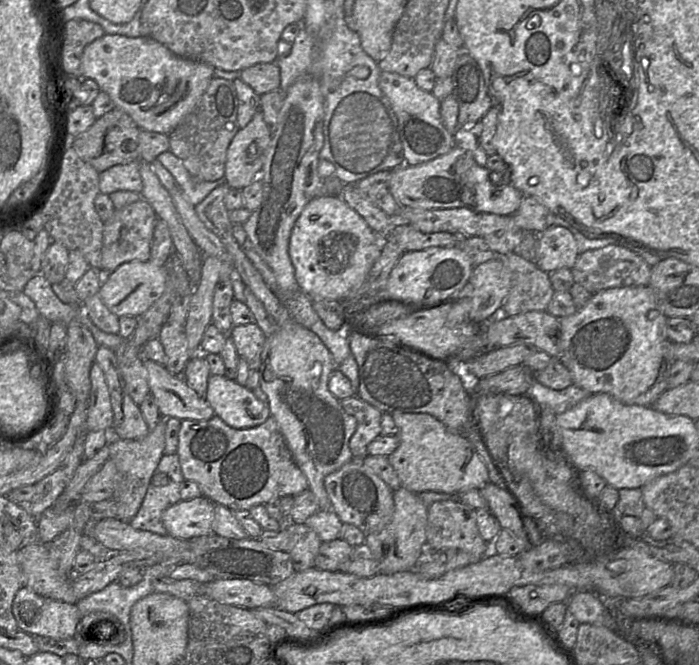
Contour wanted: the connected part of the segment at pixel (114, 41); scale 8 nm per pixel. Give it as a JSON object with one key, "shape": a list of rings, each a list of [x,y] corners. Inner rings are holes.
{"shape":[[[104,34],[88,44],[81,58],[82,78],[96,81],[116,107],[124,110],[140,127],[169,135],[193,110],[214,77],[215,67],[182,58],[150,37]]]}

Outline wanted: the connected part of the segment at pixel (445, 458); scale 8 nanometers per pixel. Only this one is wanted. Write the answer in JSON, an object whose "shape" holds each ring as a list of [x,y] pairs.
{"shape":[[[393,411],[391,416],[398,427],[396,436],[399,446],[387,458],[401,482],[401,487],[416,494],[458,494],[480,489],[489,483],[484,461],[462,433],[448,429],[427,413]]]}

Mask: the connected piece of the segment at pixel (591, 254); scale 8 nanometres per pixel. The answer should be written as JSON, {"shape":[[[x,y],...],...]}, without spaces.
{"shape":[[[609,245],[579,254],[571,272],[575,283],[595,294],[616,287],[647,286],[650,282],[651,269],[652,267],[636,253],[620,246]]]}

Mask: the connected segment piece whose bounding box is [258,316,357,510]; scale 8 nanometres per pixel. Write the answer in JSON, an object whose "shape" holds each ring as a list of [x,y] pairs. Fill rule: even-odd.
{"shape":[[[290,316],[282,324],[277,324],[276,331],[266,337],[258,370],[261,388],[267,395],[270,414],[277,421],[295,463],[306,476],[308,489],[316,497],[320,510],[332,509],[324,486],[325,477],[354,459],[349,441],[357,428],[357,421],[343,409],[340,400],[328,389],[328,381],[335,368],[331,353],[318,335]]]}

